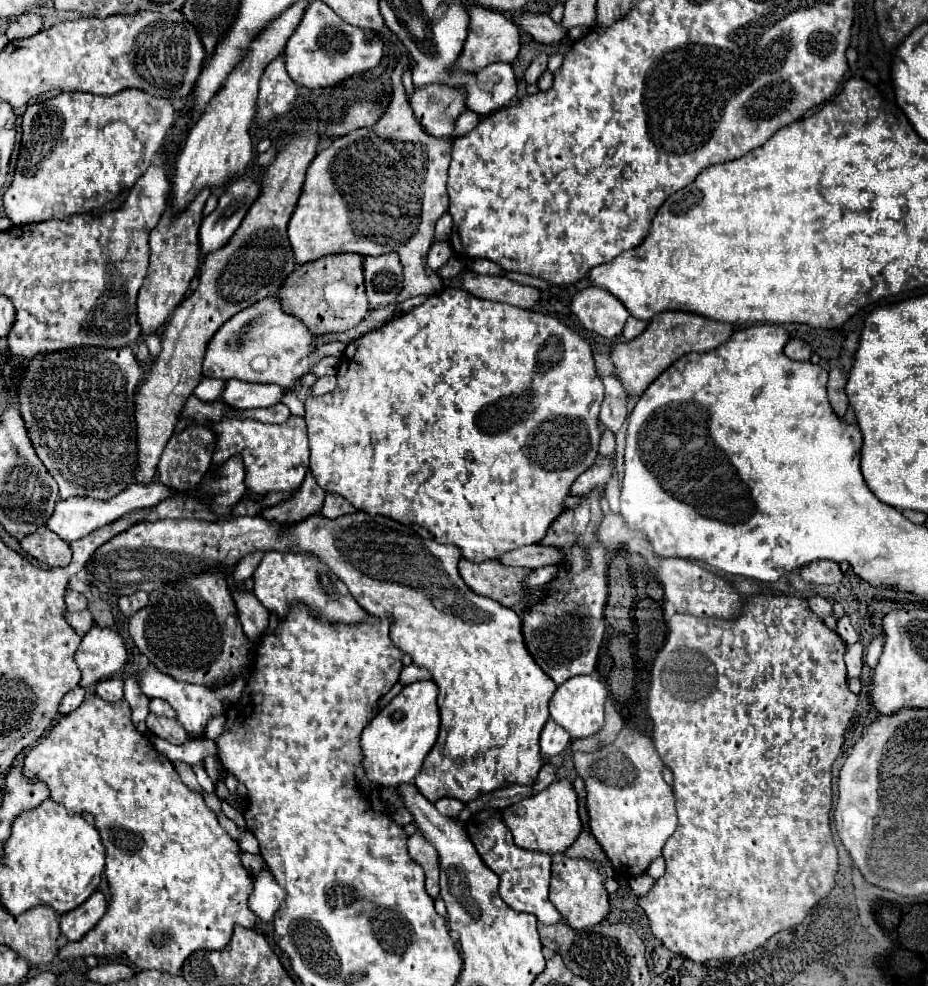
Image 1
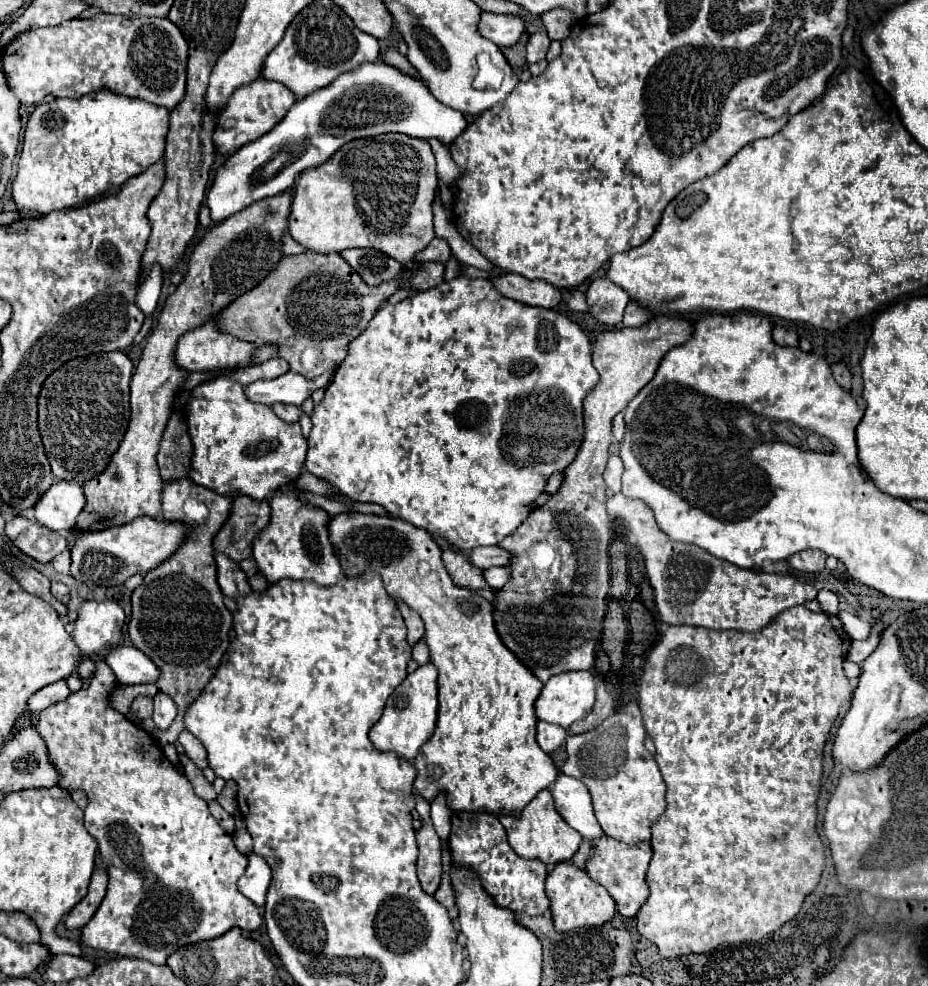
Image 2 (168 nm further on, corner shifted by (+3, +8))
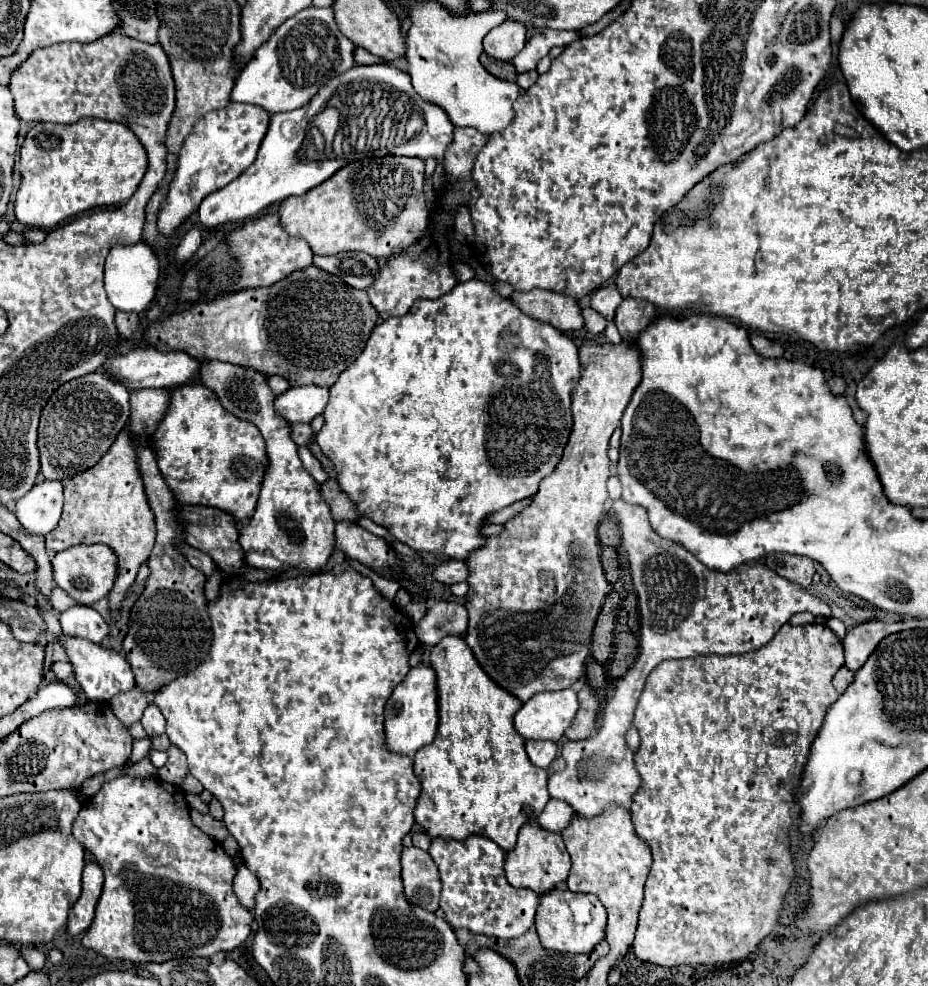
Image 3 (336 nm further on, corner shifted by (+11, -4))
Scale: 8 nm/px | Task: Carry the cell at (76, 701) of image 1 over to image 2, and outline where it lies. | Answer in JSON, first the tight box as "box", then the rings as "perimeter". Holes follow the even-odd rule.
{"box":[29,680,71,712],"perimeter":[[[59,680],[59,682],[55,682],[55,684],[49,684],[49,686],[41,688],[41,690],[29,700],[29,710],[31,710],[31,712],[41,712],[41,710],[45,710],[45,708],[49,708],[49,706],[53,706],[53,704],[57,704],[57,702],[67,700],[69,694],[71,694],[71,690],[69,690],[67,682],[65,682],[65,680]]]}

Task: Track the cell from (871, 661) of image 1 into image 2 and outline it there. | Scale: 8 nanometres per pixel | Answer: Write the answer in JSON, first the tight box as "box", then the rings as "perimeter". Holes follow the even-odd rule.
{"box":[839,612,871,640],"perimeter":[[[839,612],[839,618],[841,618],[843,628],[849,634],[849,638],[863,640],[863,638],[869,636],[869,632],[871,632],[871,624],[869,622],[865,622],[865,620],[849,614],[849,612]]]}

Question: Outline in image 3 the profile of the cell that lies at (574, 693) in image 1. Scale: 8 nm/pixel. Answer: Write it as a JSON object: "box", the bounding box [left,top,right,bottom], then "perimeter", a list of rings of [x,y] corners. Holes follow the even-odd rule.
{"box":[515,688,577,742],"perimeter":[[[565,688],[559,692],[539,692],[531,696],[515,714],[515,730],[525,740],[559,742],[577,714],[577,692]]]}

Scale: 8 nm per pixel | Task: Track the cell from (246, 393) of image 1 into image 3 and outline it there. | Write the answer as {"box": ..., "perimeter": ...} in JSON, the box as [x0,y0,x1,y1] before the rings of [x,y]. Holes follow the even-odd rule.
{"box":[275,386,329,424],"perimeter":[[[303,386],[291,388],[289,392],[277,396],[275,408],[289,422],[309,424],[313,418],[321,416],[329,402],[329,388],[321,386]]]}

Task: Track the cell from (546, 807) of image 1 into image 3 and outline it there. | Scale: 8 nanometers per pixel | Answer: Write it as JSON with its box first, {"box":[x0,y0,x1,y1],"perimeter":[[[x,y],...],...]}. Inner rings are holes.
{"box":[505,822,569,894],"perimeter":[[[535,822],[525,824],[519,830],[519,840],[513,852],[505,856],[505,876],[513,888],[529,888],[535,894],[545,894],[557,888],[559,882],[567,880],[569,874],[569,854],[565,848],[565,842],[559,834],[553,834],[549,830],[539,828]]]}

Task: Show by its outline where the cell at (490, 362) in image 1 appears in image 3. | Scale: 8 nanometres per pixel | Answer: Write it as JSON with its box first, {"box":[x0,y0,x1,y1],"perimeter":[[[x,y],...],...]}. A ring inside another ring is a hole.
{"box":[317,280,579,560],"perimeter":[[[469,280],[469,282],[457,284],[449,294],[445,294],[445,296],[441,296],[441,298],[437,298],[437,300],[417,300],[405,316],[401,316],[401,318],[387,318],[381,326],[375,326],[375,328],[373,328],[373,334],[371,334],[365,350],[363,350],[361,356],[357,358],[357,362],[353,362],[353,366],[349,366],[349,370],[345,370],[345,374],[341,374],[341,378],[331,386],[329,406],[325,408],[325,414],[323,414],[323,416],[325,416],[325,426],[323,426],[321,432],[317,432],[317,444],[319,444],[319,448],[323,450],[323,454],[325,454],[327,458],[331,458],[331,462],[335,464],[337,482],[339,482],[341,490],[355,502],[357,510],[359,510],[363,516],[367,516],[367,518],[371,518],[373,522],[381,524],[381,526],[387,528],[397,540],[401,540],[403,544],[407,544],[409,548],[413,548],[413,550],[417,550],[417,552],[433,552],[433,554],[445,554],[445,556],[455,558],[455,560],[465,560],[465,558],[469,556],[469,552],[477,550],[477,546],[481,546],[481,542],[485,542],[485,538],[479,534],[479,528],[481,528],[485,516],[487,516],[487,514],[493,514],[493,512],[497,512],[497,510],[501,510],[501,508],[505,508],[505,506],[509,506],[509,504],[513,504],[513,502],[517,502],[517,500],[531,498],[531,496],[537,492],[539,482],[555,470],[557,462],[561,460],[563,448],[565,448],[565,444],[567,444],[569,432],[571,432],[571,390],[577,386],[577,382],[579,382],[579,352],[577,352],[577,346],[573,344],[573,340],[571,340],[567,334],[563,334],[561,330],[553,328],[553,326],[547,324],[547,322],[541,322],[541,320],[535,320],[535,318],[527,316],[527,314],[521,312],[509,298],[503,298],[491,284],[487,284],[487,282],[483,282],[483,280]]]}

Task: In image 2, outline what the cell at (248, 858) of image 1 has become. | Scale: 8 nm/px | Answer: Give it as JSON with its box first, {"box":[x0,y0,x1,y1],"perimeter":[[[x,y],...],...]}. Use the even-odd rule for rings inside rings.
{"box":[233,830,253,856],"perimeter":[[[247,830],[235,832],[235,834],[233,834],[233,838],[235,838],[235,846],[237,846],[237,848],[239,848],[245,856],[253,852],[253,846],[251,846],[251,836],[249,836],[249,832],[247,832]]]}

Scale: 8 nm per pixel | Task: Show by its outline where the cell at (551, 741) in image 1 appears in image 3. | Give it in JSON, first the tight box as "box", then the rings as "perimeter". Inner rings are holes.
{"box":[525,742,557,768],"perimeter":[[[525,742],[525,750],[529,760],[539,768],[549,768],[557,754],[557,744],[553,742]]]}

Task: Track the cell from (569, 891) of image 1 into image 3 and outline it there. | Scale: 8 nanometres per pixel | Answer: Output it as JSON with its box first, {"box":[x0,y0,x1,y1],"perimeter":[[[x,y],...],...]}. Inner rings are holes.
{"box":[535,890,605,954],"perimeter":[[[551,890],[539,896],[535,928],[545,950],[561,954],[587,954],[605,936],[605,908],[591,894],[573,894],[569,890]]]}

